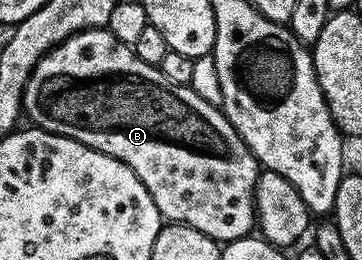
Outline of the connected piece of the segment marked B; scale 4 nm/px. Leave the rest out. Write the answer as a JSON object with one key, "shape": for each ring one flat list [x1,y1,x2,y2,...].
{"shape":[[108,27,89,28,86,32,77,32,71,38,67,38,57,48,51,49,35,66,35,70,27,82,23,105,24,115,26,117,30,116,33,119,30,121,45,132,54,132,60,136,78,140,103,154,107,154,111,158,121,160,136,174,139,182,143,182,143,186,147,186,147,194,151,194,159,214,166,221,191,226,218,242,238,240,250,235,254,231,257,222,257,207,255,206,253,195,257,185,259,165,255,154,251,154,247,142,243,142,243,138,235,130,235,126,231,126,231,122,218,105,199,98,199,94,195,94,195,90,191,86,175,86,175,82,167,82,167,78,163,75,158,65,143,62,143,58,136,56,128,43,120,44,117,41,116,34,109,31]]}

